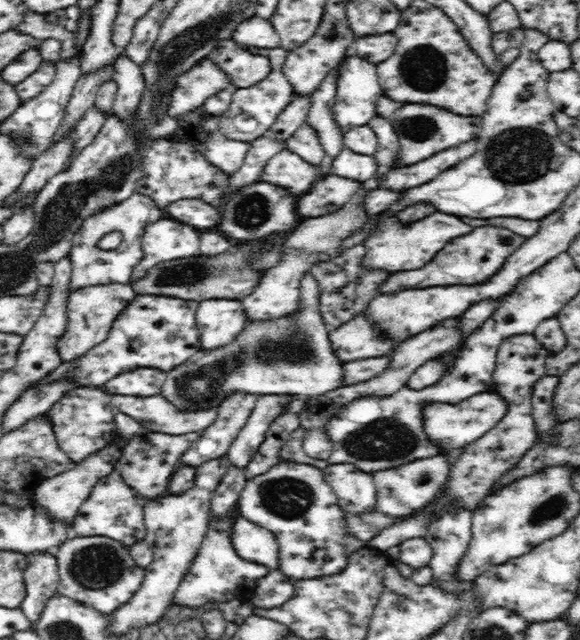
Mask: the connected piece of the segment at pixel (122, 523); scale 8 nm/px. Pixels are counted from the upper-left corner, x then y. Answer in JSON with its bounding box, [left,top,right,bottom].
[71,473,145,546]

